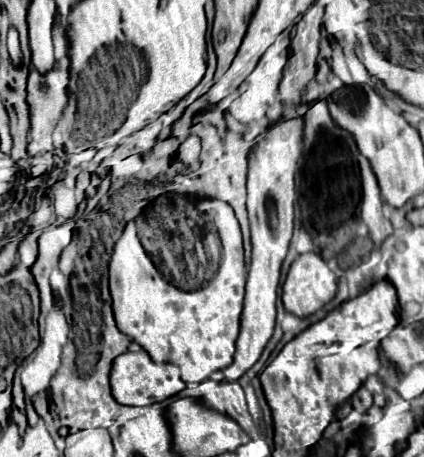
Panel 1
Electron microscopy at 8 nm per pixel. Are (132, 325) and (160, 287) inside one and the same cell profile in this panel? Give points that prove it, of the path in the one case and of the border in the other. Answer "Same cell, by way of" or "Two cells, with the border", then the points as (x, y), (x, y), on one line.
Same cell, by way of (129, 324)

